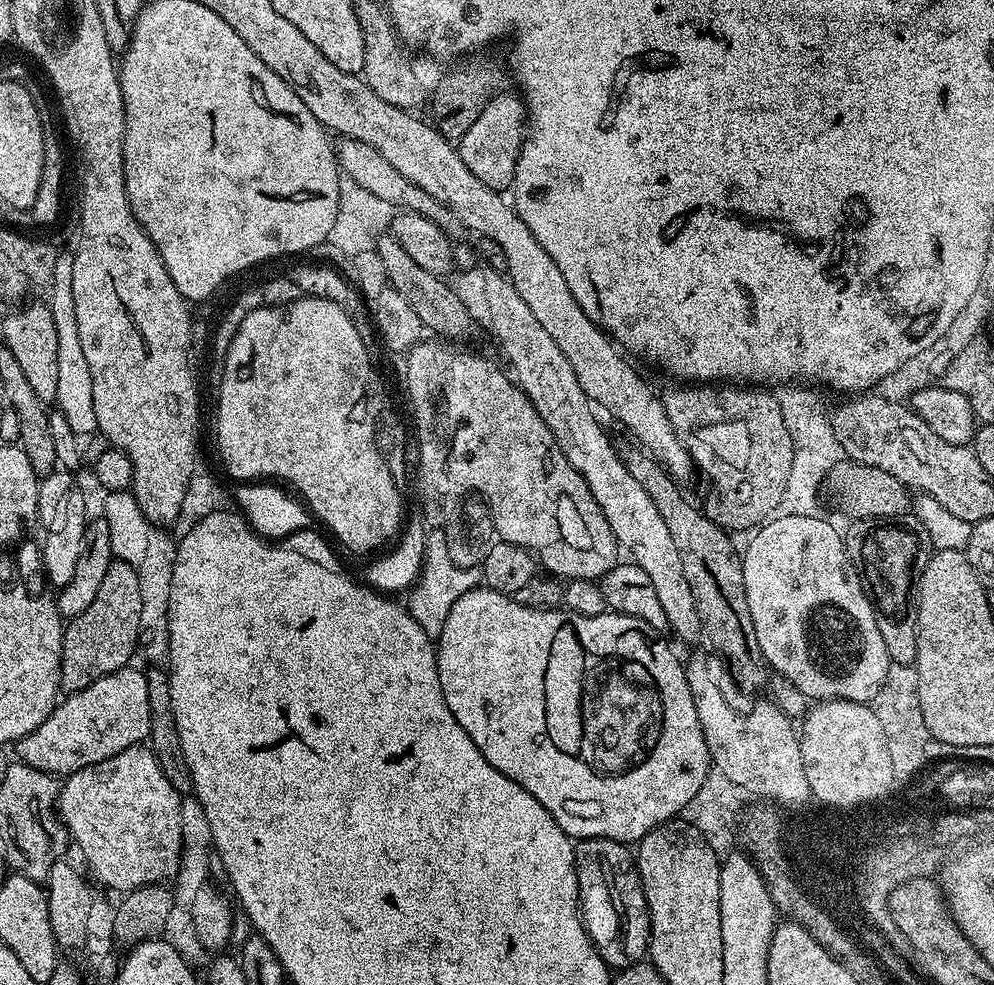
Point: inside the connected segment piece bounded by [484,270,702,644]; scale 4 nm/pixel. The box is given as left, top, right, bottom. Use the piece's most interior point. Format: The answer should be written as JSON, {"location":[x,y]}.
{"location":[540,369]}

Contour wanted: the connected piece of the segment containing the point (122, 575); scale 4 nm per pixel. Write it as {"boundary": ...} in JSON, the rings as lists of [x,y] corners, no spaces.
{"boundary":[[[113,559],[99,585],[98,594],[82,613],[64,625],[62,658],[60,659],[60,687],[71,694],[86,690],[90,682],[106,678],[120,668],[129,667],[136,643],[142,640],[139,618],[142,614],[142,595],[137,565]]]}

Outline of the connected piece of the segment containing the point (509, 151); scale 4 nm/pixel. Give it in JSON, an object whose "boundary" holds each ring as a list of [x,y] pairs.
{"boundary":[[[497,91],[458,141],[458,151],[462,162],[466,162],[466,170],[470,170],[478,182],[498,193],[511,189],[516,178],[520,145],[526,139],[526,105],[515,91],[512,92]]]}

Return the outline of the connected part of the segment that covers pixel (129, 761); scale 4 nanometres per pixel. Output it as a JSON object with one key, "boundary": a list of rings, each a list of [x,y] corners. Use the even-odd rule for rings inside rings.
{"boundary":[[[136,745],[106,762],[83,767],[65,777],[57,800],[57,813],[95,876],[108,887],[125,892],[150,884],[164,884],[178,875],[184,845],[181,802],[181,793],[170,785],[151,749]]]}

